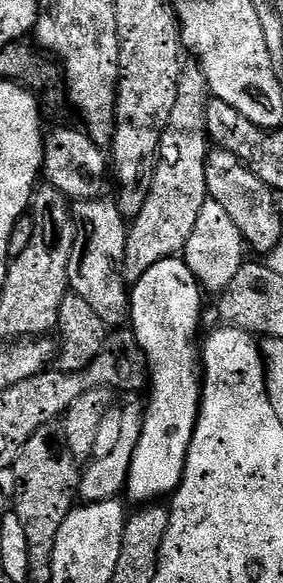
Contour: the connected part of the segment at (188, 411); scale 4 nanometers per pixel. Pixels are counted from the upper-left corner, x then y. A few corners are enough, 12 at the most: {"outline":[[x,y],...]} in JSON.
{"outline":[[178,256],[130,290],[150,365],[125,493],[182,483],[202,406],[203,287]]}

